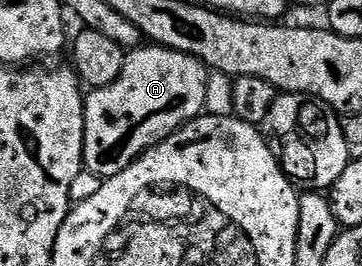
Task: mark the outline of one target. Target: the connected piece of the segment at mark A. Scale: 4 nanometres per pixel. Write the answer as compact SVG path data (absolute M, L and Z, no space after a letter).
M144 44L137 50L130 51L127 59L125 60L125 68L121 68L121 76L113 84L108 86L100 86L92 89L90 93L86 95L83 107L85 108L85 140L83 141L83 164L86 173L89 175L96 174L96 179L106 180L117 176L125 168L129 168L131 162L135 162L146 150L151 149L156 142L164 142L164 140L174 134L175 131L186 124L186 122L192 122L193 119L200 117L205 110L205 92L207 91L207 84L209 81L209 71L198 58L189 56L188 54L182 54L176 50L171 50L167 46L156 46L154 44Z

